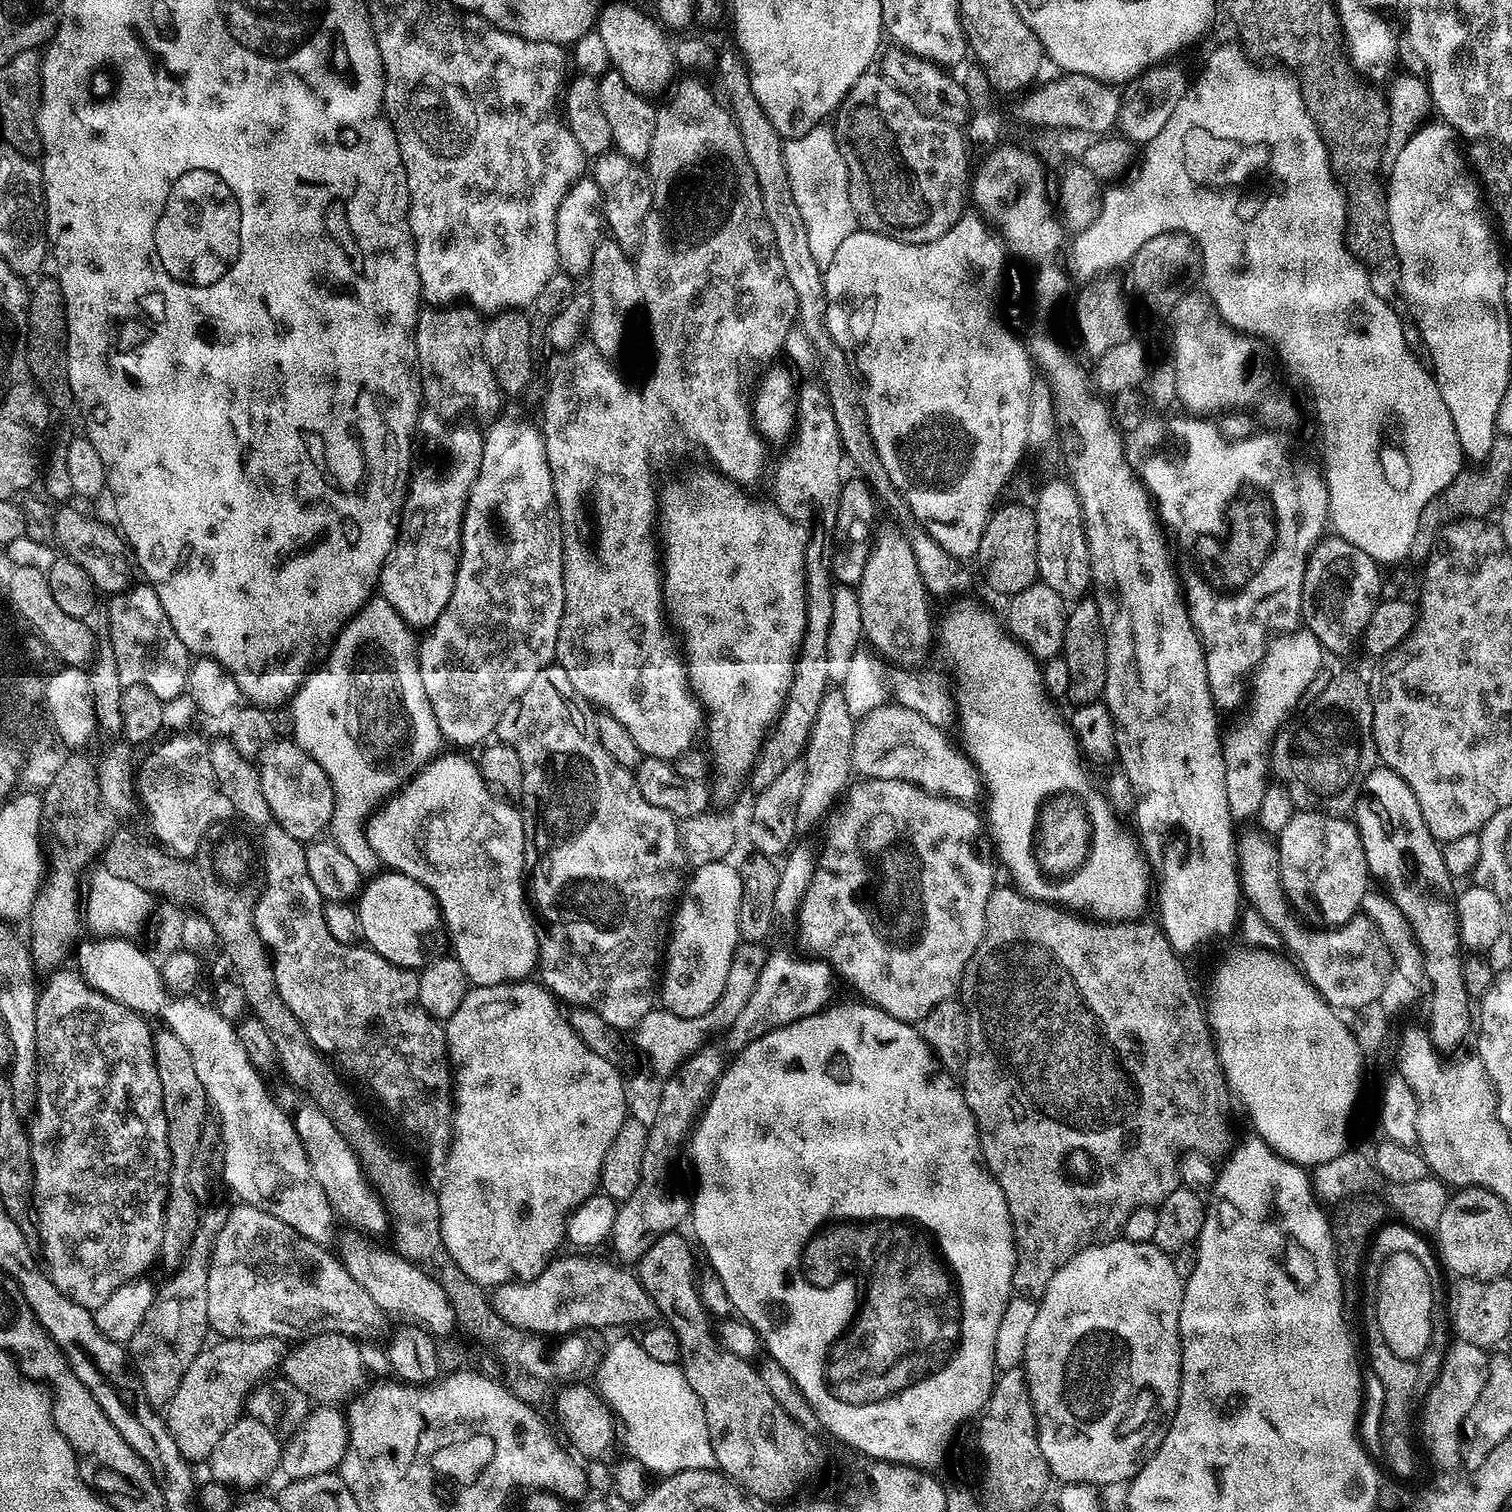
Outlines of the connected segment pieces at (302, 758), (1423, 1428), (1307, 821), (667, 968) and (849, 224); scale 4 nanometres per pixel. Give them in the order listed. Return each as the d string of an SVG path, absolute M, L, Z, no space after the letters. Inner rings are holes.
M288 739L279 742L278 740L263 755L259 769L262 778L262 792L266 797L267 805L270 806L272 820L303 844L317 839L323 828L325 831L325 828L331 823L333 814L333 790L329 779L326 778L325 771L318 762L315 762L314 758L298 747L295 741Z
M1456 1340L1448 1346L1441 1373L1423 1397L1424 1409L1420 1412L1420 1436L1428 1456L1440 1468L1452 1468L1462 1456L1462 1429L1465 1427L1468 1412L1474 1410L1478 1394L1488 1373L1489 1353L1465 1340ZM1461 1428L1461 1436L1460 1436Z
M1296 810L1284 824L1278 836L1280 850L1280 881L1288 902L1301 917L1324 926L1339 926L1361 911L1360 903L1368 892L1370 873L1362 838L1355 823L1340 814L1321 812L1319 810Z
M719 860L713 864L701 864L695 869L696 872L687 877L686 883L682 889L682 895L679 897L678 903L674 909L674 915L670 920L670 931L666 937L666 959L662 964L662 979L658 984L658 1000L664 1011L672 1012L676 1016L682 1018L698 1018L698 1014L706 1014L706 1010L710 1010L714 1006L714 1002L718 1002L722 989L726 986L726 974L730 974L730 966L737 948L740 947L742 941L740 931L738 930L738 906L742 906L742 878L740 877L739 867L732 862Z
M821 126L802 134L798 138L788 140L783 145L786 174L789 178L790 190L793 192L793 200L797 202L798 211L802 214L802 222L806 228L806 239L810 242L810 254L814 256L814 262L821 266L827 266L833 260L838 246L851 232L857 231L856 215L850 206L850 190L848 189L848 171L846 162L838 150L836 133L831 127Z

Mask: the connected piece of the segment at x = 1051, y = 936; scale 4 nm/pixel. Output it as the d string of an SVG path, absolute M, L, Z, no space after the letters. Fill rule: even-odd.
M993 887L990 898L986 902L986 926L982 934L982 942L974 950L970 962L964 967L964 976L960 980L958 989L959 999L962 1001L966 1014L968 1015L968 1029L970 1030L970 1050L962 1069L962 1091L966 1098L966 1106L976 1119L976 1129L980 1135L980 1154L984 1161L988 1173L998 1182L1002 1194L1006 1198L1008 1213L1012 1219L1012 1233L1016 1239L1016 1265L1014 1266L1014 1278L1012 1279L1013 1293L1029 1298L1039 1298L1044 1295L1044 1288L1054 1278L1054 1274L1060 1267L1072 1257L1078 1254L1083 1248L1090 1248L1093 1244L1102 1244L1106 1240L1115 1240L1121 1235L1126 1218L1139 1208L1151 1208L1159 1206L1166 1197L1181 1187L1182 1184L1182 1164L1180 1168L1180 1155L1183 1152L1197 1152L1197 1157L1212 1158L1208 1156L1220 1156L1224 1158L1232 1152L1234 1139L1232 1140L1232 1104L1234 1108L1234 1097L1228 1090L1228 1083L1224 1077L1224 1072L1220 1068L1220 1059L1216 1053L1216 1046L1212 1038L1212 1029L1208 1026L1205 1005L1196 997L1196 992L1192 989L1192 980L1188 977L1188 972L1184 969L1181 957L1172 948L1172 944L1165 936L1163 928L1155 923L1144 924L1140 920L1121 920L1119 922L1097 922L1092 918L1085 918L1069 909L1048 904L1044 900L1032 900L1025 896L1023 892L1015 887L1008 888Z

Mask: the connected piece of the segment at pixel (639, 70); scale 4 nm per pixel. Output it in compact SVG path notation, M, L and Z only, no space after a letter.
M605 3L600 9L598 30L602 34L606 51L610 54L612 68L622 74L626 86L642 96L656 98L659 92L669 91L673 83L672 75L677 74L678 67L673 45L670 42L668 45L669 37L665 29L649 13L648 16L632 4Z

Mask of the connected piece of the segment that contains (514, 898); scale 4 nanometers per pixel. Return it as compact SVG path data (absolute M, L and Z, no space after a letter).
M447 754L437 756L431 764L428 764L422 771L417 772L399 792L383 801L382 807L369 817L366 831L368 834L368 845L376 852L376 857L381 865L422 882L422 886L426 886L434 894L434 898L440 903L440 913L444 916L444 925L450 937L451 951L454 953L457 962L461 964L467 979L475 987L485 988L495 984L510 984L523 980L529 975L528 971L531 968L533 971L537 967L540 954L538 938L536 937L538 928L534 923L534 916L530 911L529 901L526 899L524 818L521 809L515 803L494 794L493 789L488 787L487 782L482 778L475 759L467 760L464 756L447 756Z

